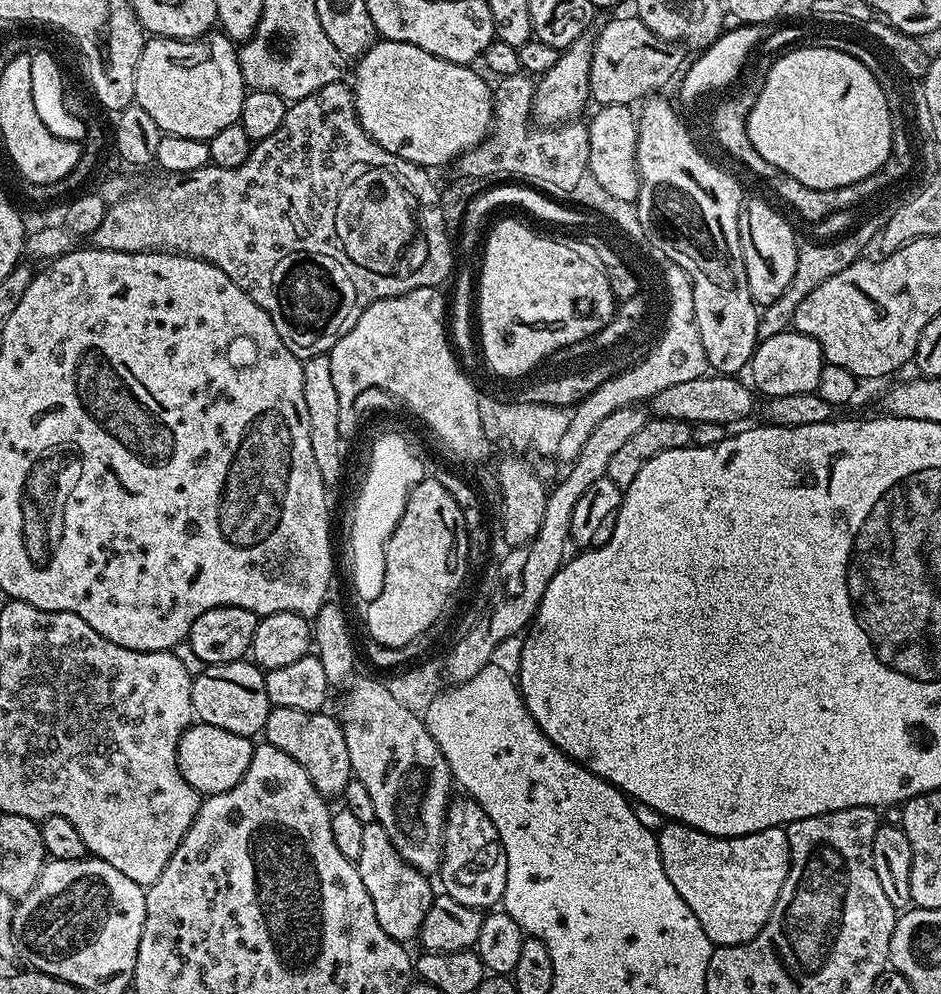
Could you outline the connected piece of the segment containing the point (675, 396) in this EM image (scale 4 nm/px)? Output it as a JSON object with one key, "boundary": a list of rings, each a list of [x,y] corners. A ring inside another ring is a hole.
{"boundary":[[[705,374],[698,378],[690,378],[690,382],[678,382],[678,386],[669,386],[650,401],[650,412],[656,418],[678,418],[694,425],[698,422],[718,422],[725,426],[736,424],[748,415],[753,415],[754,392],[732,374]]]}

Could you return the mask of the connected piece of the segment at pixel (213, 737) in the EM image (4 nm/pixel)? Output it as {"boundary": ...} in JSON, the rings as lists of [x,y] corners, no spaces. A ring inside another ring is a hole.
{"boundary":[[[196,722],[184,731],[178,742],[178,770],[194,791],[204,796],[222,794],[233,788],[242,778],[242,774],[246,774],[253,747],[253,741],[247,736],[230,734],[230,730]]]}

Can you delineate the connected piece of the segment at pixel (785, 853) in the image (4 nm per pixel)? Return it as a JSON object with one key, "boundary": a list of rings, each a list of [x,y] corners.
{"boundary":[[[665,823],[658,832],[666,878],[694,910],[713,945],[744,944],[766,926],[790,870],[790,842],[783,827],[745,836],[711,836],[689,824]]]}

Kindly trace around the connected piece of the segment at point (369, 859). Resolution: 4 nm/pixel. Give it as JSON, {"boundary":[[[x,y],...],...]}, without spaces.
{"boundary":[[[375,822],[364,825],[362,850],[358,861],[362,886],[374,902],[374,914],[378,914],[378,926],[401,942],[415,941],[428,911],[434,906],[434,891],[428,885],[429,877],[408,865],[394,850],[386,830]]]}

